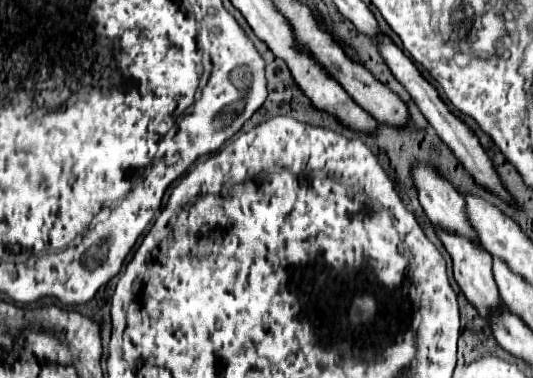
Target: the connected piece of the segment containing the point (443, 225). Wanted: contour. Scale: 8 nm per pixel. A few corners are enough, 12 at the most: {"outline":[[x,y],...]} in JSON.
{"outline":[[425,163],[413,165],[421,207],[433,227],[475,247],[465,199]]}

